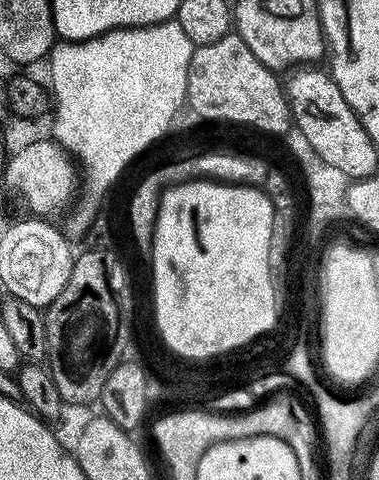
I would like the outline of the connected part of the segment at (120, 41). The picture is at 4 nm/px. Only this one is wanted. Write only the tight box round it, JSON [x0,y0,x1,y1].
[48,20,194,198]

